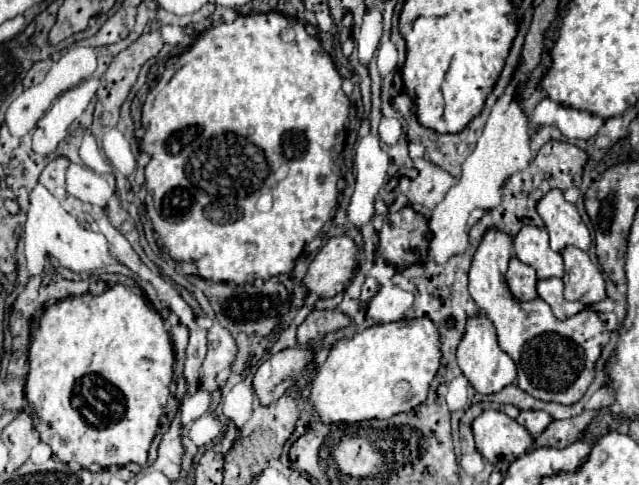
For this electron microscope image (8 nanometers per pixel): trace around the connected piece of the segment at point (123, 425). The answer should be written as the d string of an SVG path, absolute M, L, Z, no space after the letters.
M112 285L110 289L106 289L102 295L92 295L92 293L84 293L80 297L68 297L62 299L50 307L44 309L44 313L40 315L36 329L30 331L30 347L28 347L28 377L26 377L26 387L24 387L24 397L26 401L32 405L32 421L34 421L34 429L40 433L40 439L50 445L52 453L58 459L64 459L64 463L76 461L82 467L90 467L90 465L100 465L100 467L110 467L110 465L126 465L126 463L146 463L148 457L148 449L150 443L154 439L156 427L158 427L158 419L164 411L164 403L170 395L170 383L172 383L172 375L174 375L174 349L172 349L172 341L168 331L164 329L162 317L152 311L148 307L148 303L142 295L130 291L124 285Z

